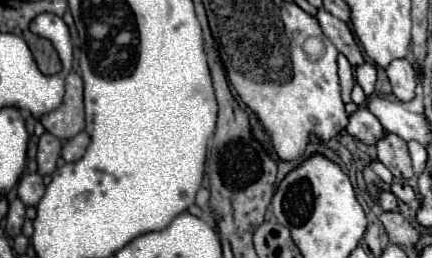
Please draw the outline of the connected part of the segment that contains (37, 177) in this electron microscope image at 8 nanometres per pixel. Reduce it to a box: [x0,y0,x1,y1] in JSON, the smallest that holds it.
[18,173,44,207]

